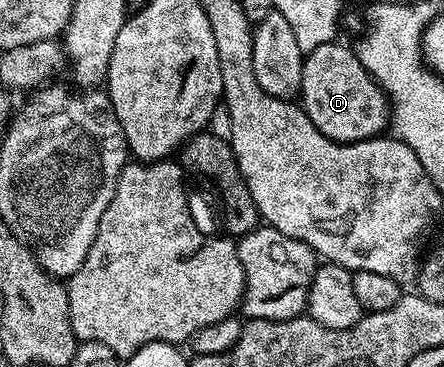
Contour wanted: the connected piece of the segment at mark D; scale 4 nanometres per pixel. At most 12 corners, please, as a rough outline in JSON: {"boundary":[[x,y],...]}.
{"boundary":[[355,50],[305,54],[300,99],[326,138],[377,136],[386,111]]}

